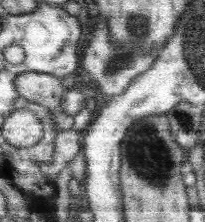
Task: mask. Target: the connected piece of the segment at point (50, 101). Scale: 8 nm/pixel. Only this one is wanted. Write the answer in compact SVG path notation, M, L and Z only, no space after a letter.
M27 72L16 81L18 95L23 102L43 105L53 111L55 121L61 129L75 128L75 116L65 112L64 101L67 89L61 76L51 73Z

